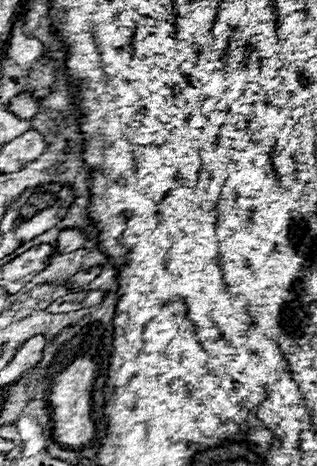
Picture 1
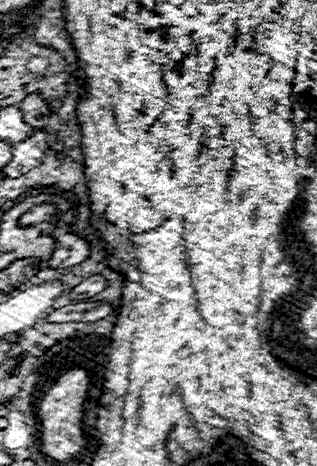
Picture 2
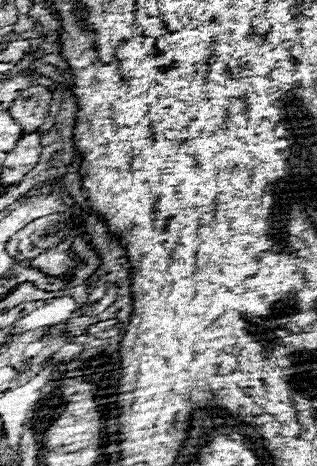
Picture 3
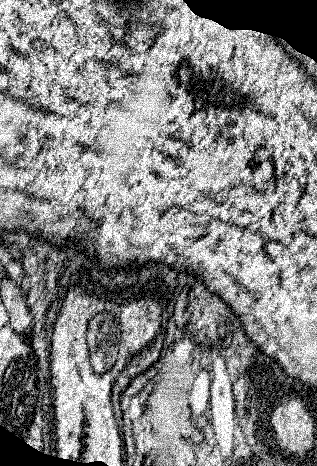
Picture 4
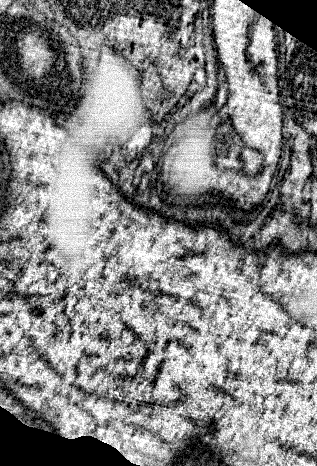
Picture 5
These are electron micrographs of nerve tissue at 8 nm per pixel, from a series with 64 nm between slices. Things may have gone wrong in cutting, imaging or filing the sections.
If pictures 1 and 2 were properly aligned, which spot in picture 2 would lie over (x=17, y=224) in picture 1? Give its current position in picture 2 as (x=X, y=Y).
(x=16, y=232)

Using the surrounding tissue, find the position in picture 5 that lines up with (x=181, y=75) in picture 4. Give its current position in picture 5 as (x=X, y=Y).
(x=155, y=398)

